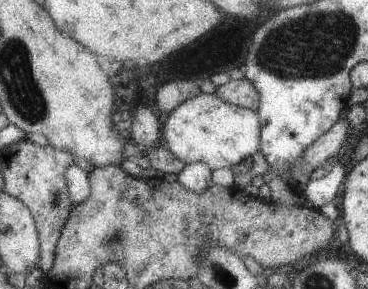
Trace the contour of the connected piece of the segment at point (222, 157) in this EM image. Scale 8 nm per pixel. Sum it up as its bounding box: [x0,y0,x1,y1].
[160,93,260,173]

